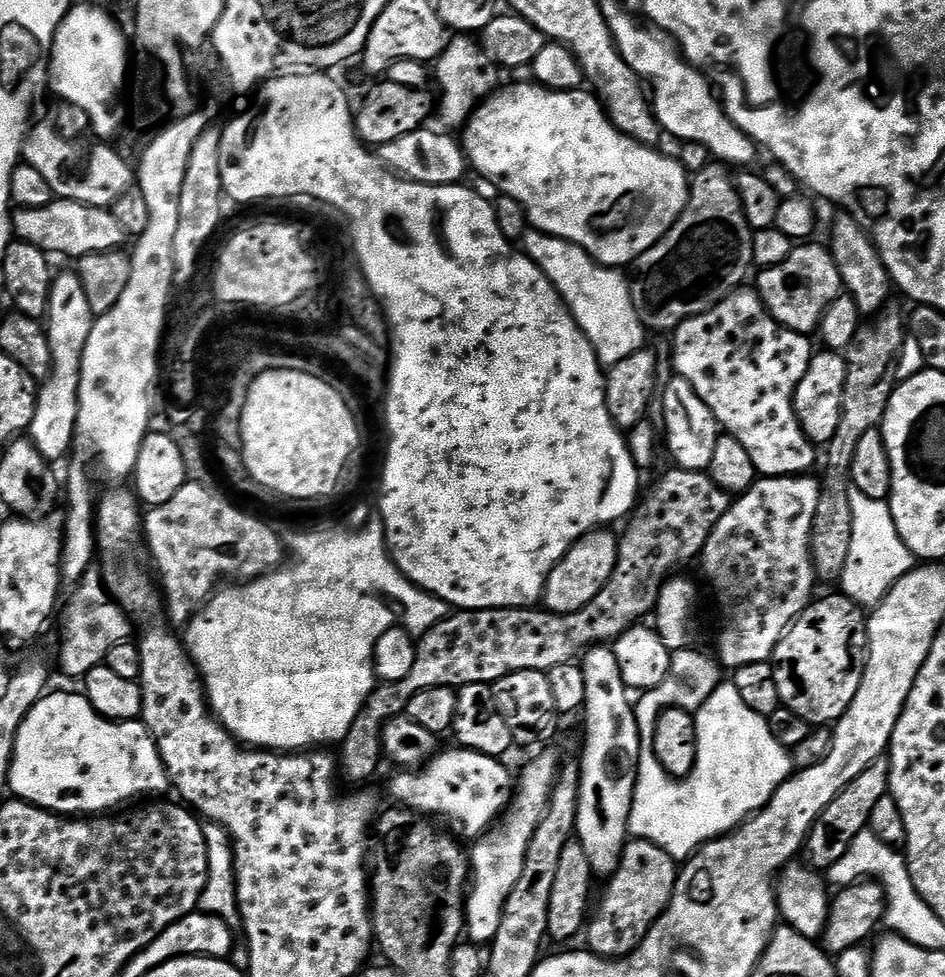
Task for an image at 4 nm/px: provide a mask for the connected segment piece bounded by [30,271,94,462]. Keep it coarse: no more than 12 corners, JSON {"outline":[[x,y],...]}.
{"outline":[[75,271],[52,281],[52,374],[30,429],[49,462],[74,448],[82,354],[93,323]]}

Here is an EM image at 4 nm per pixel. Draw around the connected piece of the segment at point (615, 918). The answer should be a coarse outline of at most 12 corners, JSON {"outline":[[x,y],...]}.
{"outline":[[629,839],[586,924],[623,958],[668,909],[678,861]]}

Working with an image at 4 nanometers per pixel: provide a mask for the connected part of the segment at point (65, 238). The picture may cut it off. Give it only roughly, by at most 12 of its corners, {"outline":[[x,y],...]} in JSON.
{"outline":[[83,199],[13,215],[15,239],[79,258],[125,247],[118,218]]}

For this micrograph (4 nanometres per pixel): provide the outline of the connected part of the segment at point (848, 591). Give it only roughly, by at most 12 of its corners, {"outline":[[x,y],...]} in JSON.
{"outline":[[849,487],[841,593],[872,608],[916,566],[887,501]]}

